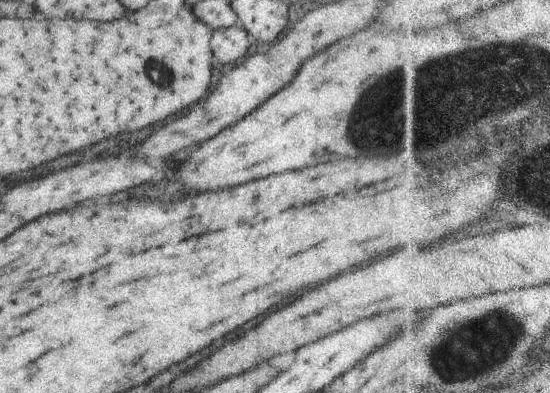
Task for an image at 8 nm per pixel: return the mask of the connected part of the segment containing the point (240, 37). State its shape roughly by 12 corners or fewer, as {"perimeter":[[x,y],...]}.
{"perimeter":[[239,23],[216,30],[212,52],[222,64],[240,60],[249,47]]}

